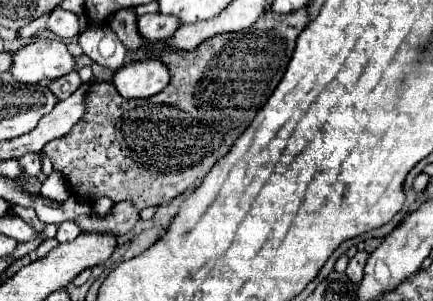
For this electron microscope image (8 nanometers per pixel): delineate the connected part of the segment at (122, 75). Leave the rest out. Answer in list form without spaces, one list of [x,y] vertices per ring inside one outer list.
[[[156,58],[132,60],[114,72],[112,82],[124,98],[148,98],[168,86],[170,72]]]

